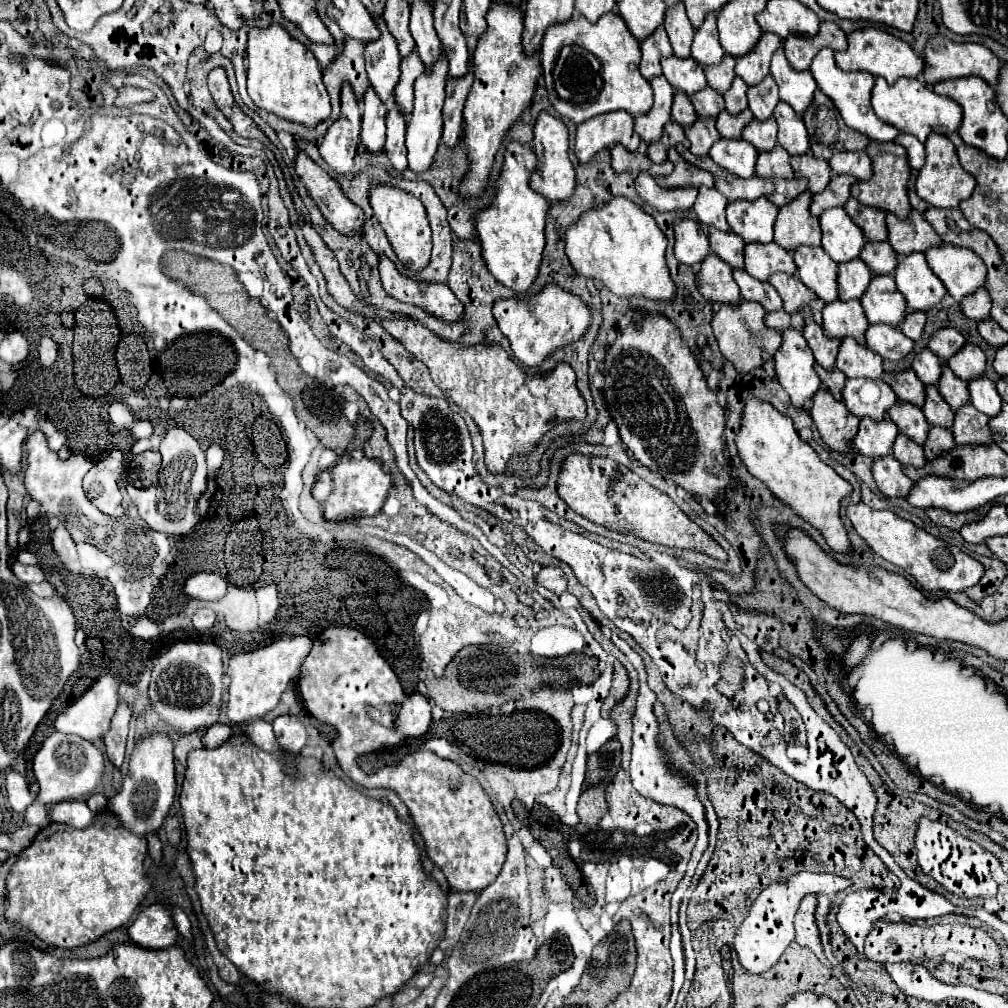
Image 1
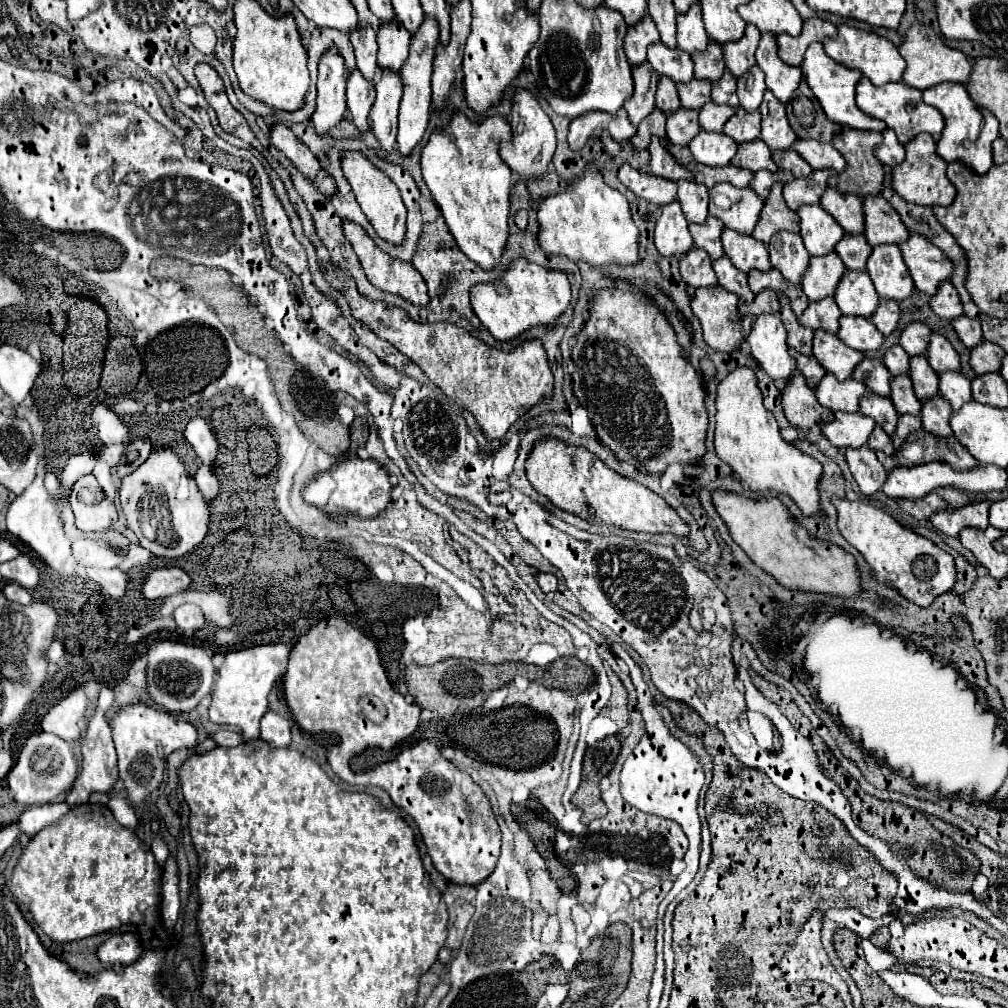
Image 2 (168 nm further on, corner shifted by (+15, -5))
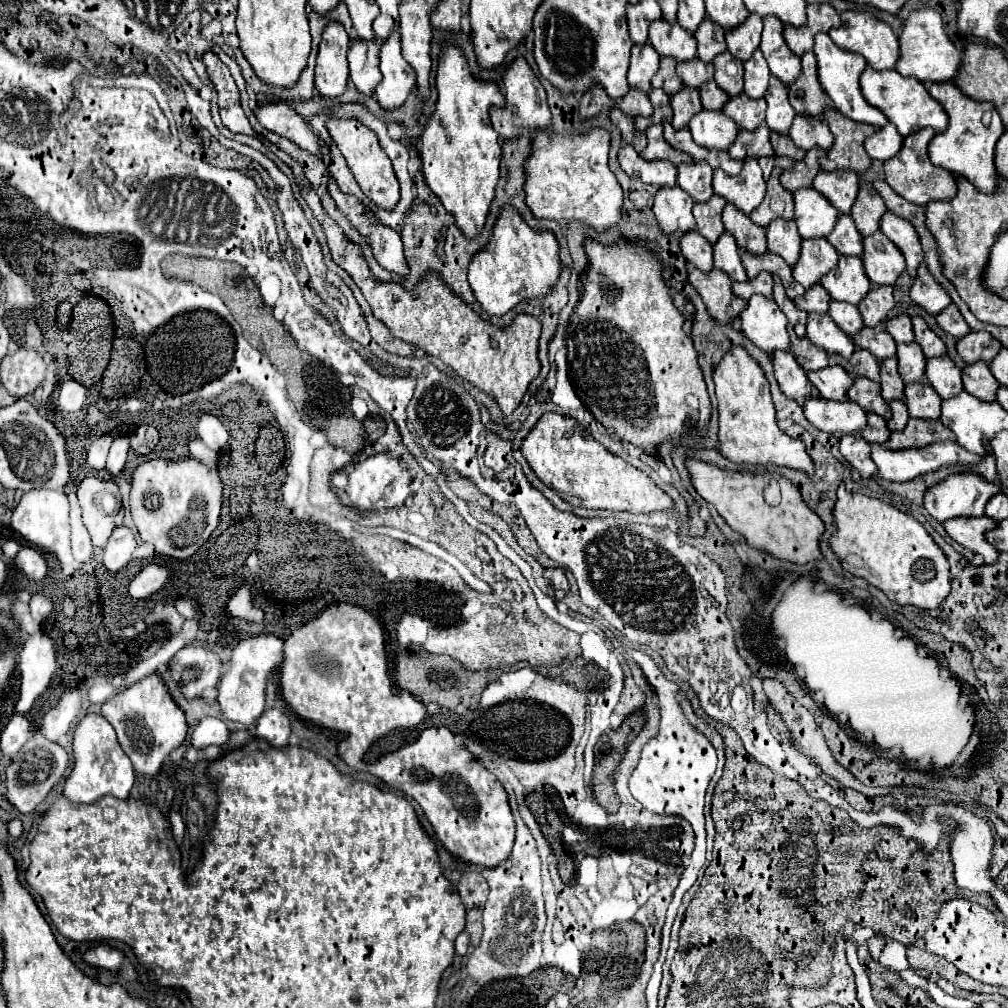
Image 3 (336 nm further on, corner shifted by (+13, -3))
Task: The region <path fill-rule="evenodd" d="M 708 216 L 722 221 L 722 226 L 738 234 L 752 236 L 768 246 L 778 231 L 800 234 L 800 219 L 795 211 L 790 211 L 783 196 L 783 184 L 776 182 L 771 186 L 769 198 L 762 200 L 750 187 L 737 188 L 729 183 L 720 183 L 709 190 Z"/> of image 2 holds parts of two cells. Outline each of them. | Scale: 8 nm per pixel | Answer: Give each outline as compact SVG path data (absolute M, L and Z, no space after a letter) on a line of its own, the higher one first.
M776 182L771 186L769 198L764 200L764 207L752 237L768 246L769 241L778 234L778 231L800 234L799 215L787 207L781 182Z
M720 183L709 190L708 216L722 221L722 226L738 234L752 236L764 207L764 200L750 187L737 188Z

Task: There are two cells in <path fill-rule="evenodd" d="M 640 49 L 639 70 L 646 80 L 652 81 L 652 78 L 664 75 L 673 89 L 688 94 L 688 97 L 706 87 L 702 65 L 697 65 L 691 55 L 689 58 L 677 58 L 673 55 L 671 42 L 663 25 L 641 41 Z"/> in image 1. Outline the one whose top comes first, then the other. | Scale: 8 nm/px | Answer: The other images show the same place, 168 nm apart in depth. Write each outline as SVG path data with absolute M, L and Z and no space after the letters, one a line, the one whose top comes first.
M661 25L655 33L641 41L641 62L639 70L648 81L662 75L661 58L673 55L671 42L665 27Z
M675 55L661 58L661 68L662 75L673 89L688 94L688 97L707 85L702 65L697 65L691 55L689 58L677 58Z

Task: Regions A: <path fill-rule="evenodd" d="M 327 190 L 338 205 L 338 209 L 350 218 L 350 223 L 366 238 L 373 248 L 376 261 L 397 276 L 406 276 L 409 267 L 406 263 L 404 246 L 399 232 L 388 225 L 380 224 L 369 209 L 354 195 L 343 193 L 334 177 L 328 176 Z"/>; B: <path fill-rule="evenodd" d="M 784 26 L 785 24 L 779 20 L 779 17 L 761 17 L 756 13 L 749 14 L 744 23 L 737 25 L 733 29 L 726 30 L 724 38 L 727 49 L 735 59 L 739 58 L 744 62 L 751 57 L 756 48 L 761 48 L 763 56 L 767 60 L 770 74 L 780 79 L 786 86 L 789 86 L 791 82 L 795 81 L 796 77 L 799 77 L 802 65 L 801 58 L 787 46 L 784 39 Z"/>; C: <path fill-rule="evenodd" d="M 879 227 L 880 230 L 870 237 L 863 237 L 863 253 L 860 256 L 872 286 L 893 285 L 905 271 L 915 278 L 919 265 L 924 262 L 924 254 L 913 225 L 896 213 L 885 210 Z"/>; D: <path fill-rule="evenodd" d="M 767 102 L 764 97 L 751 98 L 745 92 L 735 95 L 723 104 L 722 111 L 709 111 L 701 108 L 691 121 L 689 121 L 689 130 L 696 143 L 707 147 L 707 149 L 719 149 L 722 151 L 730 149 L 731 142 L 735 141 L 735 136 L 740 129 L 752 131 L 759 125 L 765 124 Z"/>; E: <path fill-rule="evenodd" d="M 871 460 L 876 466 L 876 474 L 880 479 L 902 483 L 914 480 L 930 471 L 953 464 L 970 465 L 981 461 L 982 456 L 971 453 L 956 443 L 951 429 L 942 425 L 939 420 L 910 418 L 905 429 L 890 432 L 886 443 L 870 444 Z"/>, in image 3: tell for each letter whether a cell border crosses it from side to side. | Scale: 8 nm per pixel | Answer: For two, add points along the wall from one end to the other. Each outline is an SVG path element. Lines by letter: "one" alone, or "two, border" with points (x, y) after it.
A: one
B: two, border (762, 17), (761, 32), (759, 47)
C: two, border (879, 231), (899, 251), (903, 257), (906, 270)
D: two, border (722, 109), (731, 119), (740, 127)
E: two, border (955, 441), (952, 439), (938, 440), (923, 446), (897, 449), (883, 446)

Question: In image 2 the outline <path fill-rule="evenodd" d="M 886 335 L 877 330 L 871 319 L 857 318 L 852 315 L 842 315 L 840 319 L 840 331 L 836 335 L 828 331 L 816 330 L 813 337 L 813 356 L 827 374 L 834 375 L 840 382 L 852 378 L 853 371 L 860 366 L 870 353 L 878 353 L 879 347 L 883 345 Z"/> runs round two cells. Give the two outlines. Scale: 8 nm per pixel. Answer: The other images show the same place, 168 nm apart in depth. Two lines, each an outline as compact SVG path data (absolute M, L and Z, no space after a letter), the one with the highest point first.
M852 315L841 316L840 331L836 335L851 349L871 355L878 353L877 349L883 345L886 337L877 330L871 319Z
M822 330L814 332L813 356L827 374L834 375L840 382L852 378L853 371L867 357L861 351L851 349L837 335Z

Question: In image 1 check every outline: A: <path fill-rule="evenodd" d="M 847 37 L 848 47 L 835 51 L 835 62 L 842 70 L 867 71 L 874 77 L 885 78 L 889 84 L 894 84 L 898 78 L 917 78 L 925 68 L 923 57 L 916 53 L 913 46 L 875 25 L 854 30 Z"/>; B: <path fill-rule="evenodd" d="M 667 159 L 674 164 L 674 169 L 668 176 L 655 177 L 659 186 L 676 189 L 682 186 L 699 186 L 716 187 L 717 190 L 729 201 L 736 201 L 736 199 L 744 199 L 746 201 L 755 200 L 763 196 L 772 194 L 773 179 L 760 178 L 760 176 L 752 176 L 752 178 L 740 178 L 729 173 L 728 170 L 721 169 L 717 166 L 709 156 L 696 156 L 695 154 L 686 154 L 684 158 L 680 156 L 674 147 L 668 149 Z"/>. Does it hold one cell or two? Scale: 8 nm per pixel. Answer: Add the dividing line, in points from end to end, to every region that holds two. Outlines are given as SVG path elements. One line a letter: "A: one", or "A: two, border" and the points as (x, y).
A: one
B: two, border (683, 159), (693, 165), (706, 169), (712, 175), (715, 186)

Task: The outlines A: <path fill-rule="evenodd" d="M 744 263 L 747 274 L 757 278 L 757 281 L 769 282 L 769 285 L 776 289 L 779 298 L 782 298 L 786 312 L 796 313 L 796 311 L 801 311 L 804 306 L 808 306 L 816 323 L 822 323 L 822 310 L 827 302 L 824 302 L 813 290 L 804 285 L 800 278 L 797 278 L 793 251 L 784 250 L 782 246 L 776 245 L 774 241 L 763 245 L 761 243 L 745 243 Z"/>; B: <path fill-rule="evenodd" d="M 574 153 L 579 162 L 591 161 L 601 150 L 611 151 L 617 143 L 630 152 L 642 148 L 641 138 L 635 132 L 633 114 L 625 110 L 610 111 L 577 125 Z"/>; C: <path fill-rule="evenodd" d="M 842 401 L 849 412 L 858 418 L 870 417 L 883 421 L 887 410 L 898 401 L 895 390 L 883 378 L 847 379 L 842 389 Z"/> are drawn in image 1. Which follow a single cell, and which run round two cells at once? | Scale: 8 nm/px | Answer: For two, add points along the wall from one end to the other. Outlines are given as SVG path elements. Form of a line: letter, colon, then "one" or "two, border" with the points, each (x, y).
A: two, border (794, 275), (774, 272), (767, 281)
B: one
C: one

